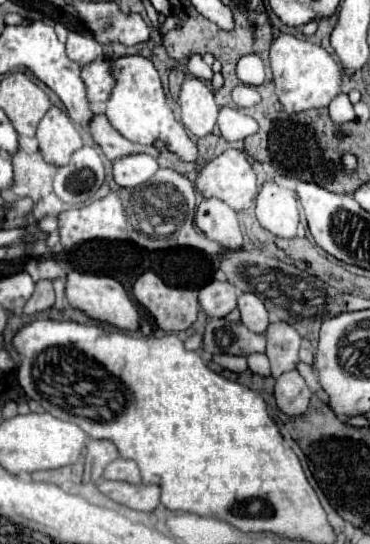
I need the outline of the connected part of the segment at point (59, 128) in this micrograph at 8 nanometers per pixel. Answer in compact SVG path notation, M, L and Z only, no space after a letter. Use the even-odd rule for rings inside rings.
M52 107L38 123L36 139L44 159L56 167L64 167L68 159L82 147L82 137L70 117L60 109Z

